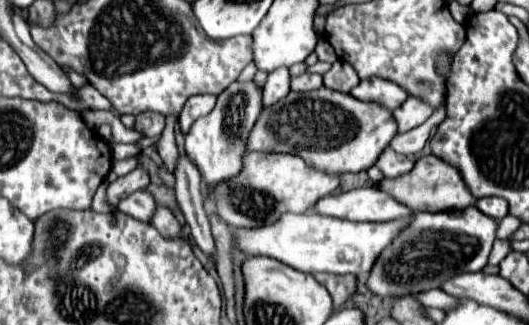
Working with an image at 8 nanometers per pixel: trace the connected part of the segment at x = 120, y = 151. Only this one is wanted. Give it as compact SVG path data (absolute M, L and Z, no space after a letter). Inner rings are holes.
M114 143L114 145L112 145L112 157L114 157L114 159L128 159L128 157L132 157L132 155L136 155L136 153L140 153L140 149L138 149L134 143L130 143L130 145Z

